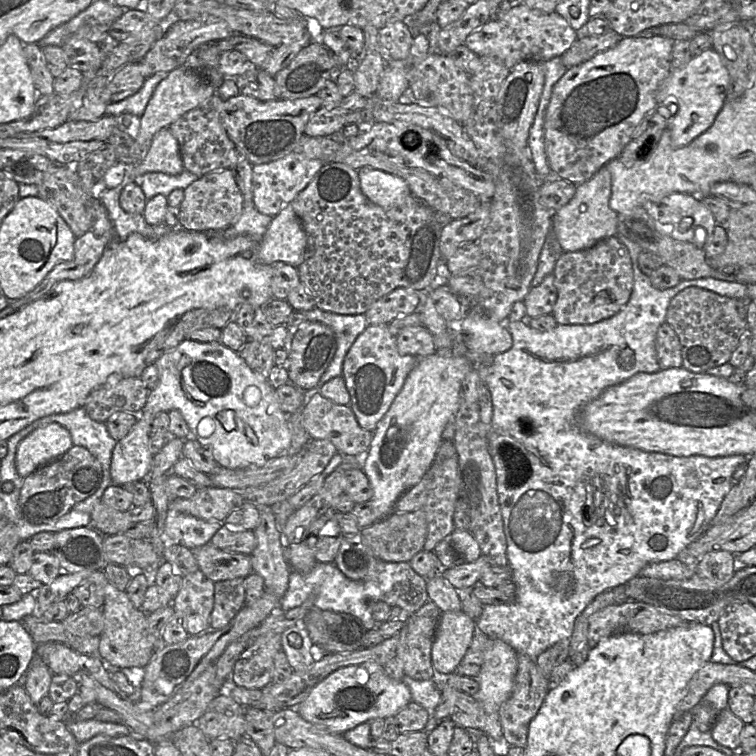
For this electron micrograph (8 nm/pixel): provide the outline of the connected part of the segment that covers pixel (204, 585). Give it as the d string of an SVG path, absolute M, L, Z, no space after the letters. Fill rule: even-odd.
M200 570L183 576L177 595L172 599L177 615L181 615L190 636L199 636L210 629L214 606L214 582Z

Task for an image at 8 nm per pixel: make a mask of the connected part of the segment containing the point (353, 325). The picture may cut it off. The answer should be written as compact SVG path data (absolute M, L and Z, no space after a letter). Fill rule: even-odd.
M315 307L308 311L297 311L310 322L319 322L332 329L336 336L337 348L325 373L320 378L316 390L319 390L332 378L342 375L343 361L357 337L364 332L368 322L364 314L343 315L323 311Z

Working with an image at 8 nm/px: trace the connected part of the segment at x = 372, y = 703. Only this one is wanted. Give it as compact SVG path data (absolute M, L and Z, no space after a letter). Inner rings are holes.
M366 662L334 671L316 684L295 709L302 718L317 727L343 734L375 718L393 717L411 701L410 689L402 680L390 678L382 665Z

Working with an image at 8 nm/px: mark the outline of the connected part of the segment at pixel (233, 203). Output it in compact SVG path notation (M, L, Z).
M216 170L205 174L184 190L184 200L179 209L179 227L182 229L200 232L224 230L241 217L243 196L231 170Z

